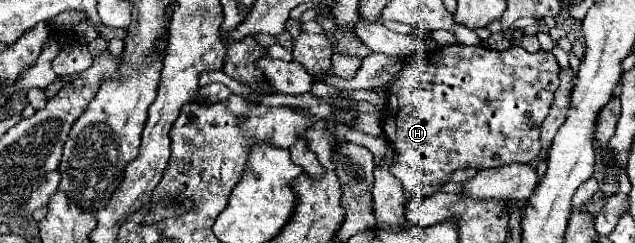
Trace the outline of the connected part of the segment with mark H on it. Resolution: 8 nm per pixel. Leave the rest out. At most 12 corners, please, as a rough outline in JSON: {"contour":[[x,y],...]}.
{"contour":[[443,46],[387,86],[407,198],[529,164],[553,52]]}

